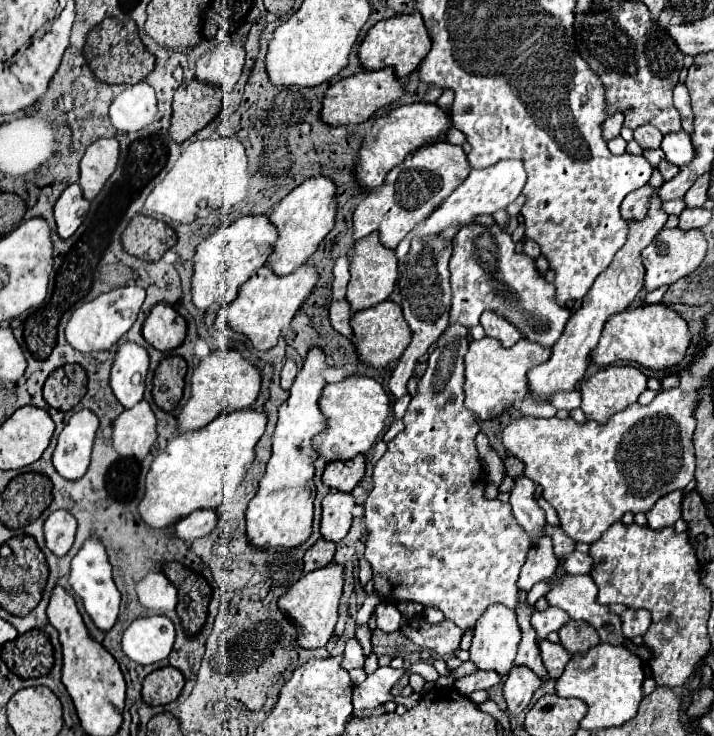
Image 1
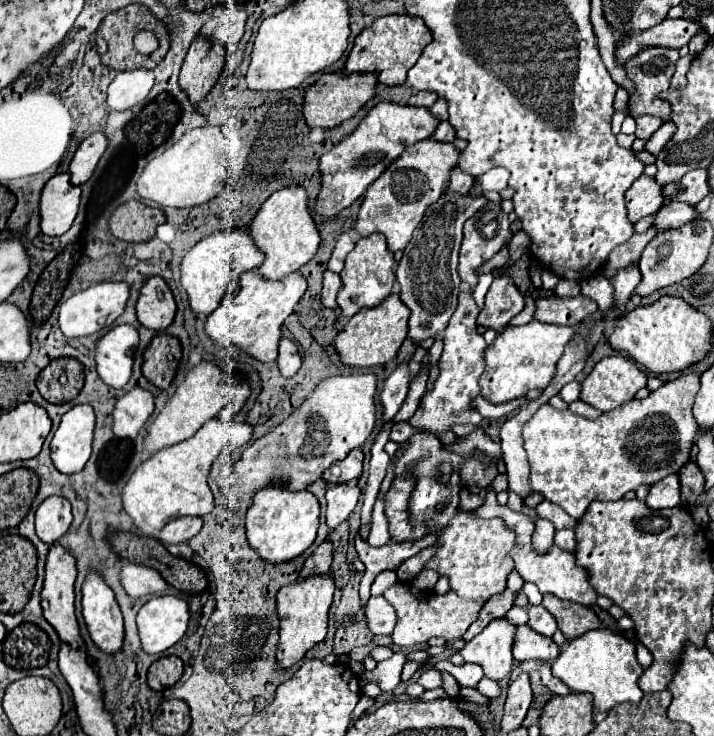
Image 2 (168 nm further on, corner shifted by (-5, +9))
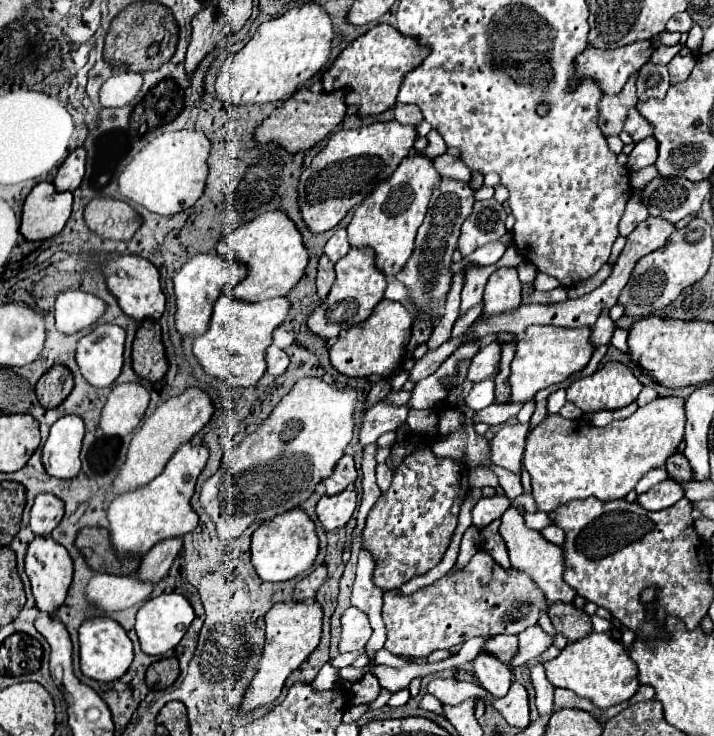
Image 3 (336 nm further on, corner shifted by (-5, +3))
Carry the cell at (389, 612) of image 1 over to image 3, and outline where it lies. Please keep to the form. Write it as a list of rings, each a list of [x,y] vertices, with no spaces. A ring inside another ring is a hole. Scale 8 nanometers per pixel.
[[[351,606],[341,616],[341,642],[339,652],[355,652],[361,650],[367,640],[371,638],[373,628],[369,624],[369,618],[359,608]]]

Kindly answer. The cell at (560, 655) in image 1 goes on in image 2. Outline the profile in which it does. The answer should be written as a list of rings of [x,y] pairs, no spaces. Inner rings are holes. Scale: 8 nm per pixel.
[[[517,626],[515,642],[513,642],[513,658],[523,660],[547,660],[553,662],[559,656],[561,648],[547,636],[539,636],[535,630],[527,626]]]

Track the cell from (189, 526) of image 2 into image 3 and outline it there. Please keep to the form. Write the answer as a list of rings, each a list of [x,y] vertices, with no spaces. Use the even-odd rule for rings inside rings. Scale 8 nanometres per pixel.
[[[167,538],[157,542],[145,556],[141,562],[139,572],[135,574],[141,580],[149,580],[149,582],[159,582],[171,568],[175,556],[181,552],[183,548],[183,538]]]

